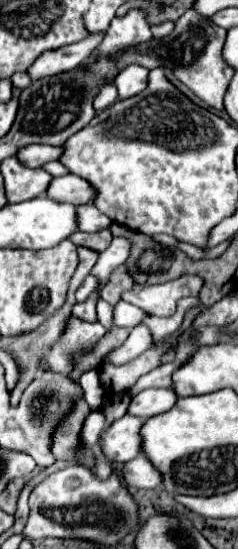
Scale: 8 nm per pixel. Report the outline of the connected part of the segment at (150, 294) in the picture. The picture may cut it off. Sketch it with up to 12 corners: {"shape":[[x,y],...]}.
{"shape":[[188,274],[160,286],[134,284],[122,300],[150,316],[172,316],[176,302],[198,296]]}

